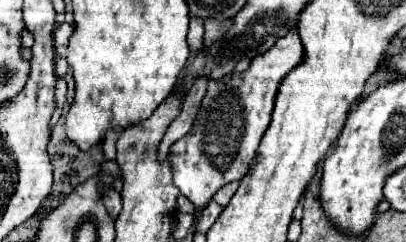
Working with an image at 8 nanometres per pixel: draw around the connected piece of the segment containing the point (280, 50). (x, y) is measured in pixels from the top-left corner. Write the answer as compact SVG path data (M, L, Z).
M290 28L290 32L276 40L266 54L252 58L244 72L232 72L226 78L208 82L208 90L202 98L192 130L170 146L174 184L198 210L212 200L218 188L246 176L256 156L256 148L270 124L280 80L288 70L302 62L302 54L304 48L298 30Z

